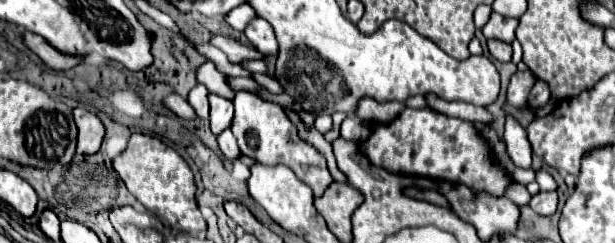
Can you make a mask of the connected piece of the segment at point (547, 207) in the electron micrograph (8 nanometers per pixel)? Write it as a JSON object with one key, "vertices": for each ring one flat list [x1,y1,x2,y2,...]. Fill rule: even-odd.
{"vertices":[[537,192,535,196,531,196,529,206,541,214,541,216,551,216,557,210,557,192]]}

